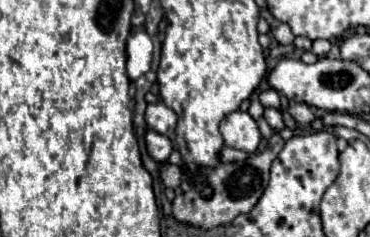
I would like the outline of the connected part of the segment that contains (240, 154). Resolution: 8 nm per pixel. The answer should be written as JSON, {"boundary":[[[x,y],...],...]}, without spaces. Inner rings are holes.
{"boundary":[[[225,147],[221,151],[221,161],[225,163],[233,163],[233,161],[245,161],[249,157],[249,153],[245,151],[239,151],[239,149],[233,149],[233,147]]]}

